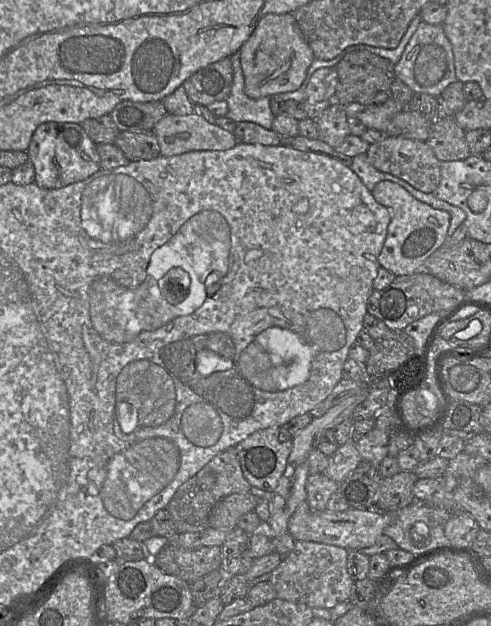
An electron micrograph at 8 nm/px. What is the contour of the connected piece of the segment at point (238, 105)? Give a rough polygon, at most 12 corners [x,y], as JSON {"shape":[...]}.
{"shape":[[240,53],[229,56],[233,81],[226,116],[271,129],[270,98],[245,93]]}

